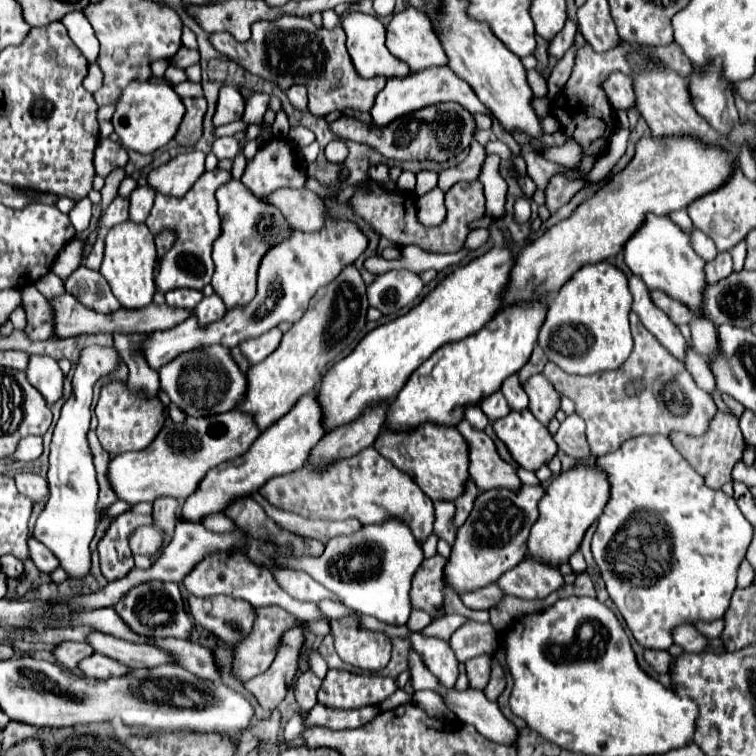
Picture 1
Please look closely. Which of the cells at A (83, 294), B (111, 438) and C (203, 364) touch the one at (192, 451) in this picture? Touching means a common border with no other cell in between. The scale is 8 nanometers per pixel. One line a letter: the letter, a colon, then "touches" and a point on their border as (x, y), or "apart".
A: apart
B: touches (144, 448)
C: touches (211, 415)

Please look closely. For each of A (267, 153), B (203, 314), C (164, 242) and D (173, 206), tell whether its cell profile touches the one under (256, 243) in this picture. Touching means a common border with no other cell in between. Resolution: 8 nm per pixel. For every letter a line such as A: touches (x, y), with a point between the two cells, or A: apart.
A: touches (249, 189)
B: touches (220, 300)
C: apart
D: touches (220, 227)

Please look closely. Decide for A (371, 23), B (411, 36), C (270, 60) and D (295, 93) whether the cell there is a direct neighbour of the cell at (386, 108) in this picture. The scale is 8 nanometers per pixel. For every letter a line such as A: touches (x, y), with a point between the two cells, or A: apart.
A: touches (399, 76)
B: touches (429, 66)
C: touches (377, 94)
D: apart

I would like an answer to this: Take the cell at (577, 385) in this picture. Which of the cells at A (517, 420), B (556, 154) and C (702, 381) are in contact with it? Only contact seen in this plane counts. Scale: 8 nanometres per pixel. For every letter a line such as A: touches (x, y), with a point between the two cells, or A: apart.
A: apart
B: apart
C: touches (695, 381)

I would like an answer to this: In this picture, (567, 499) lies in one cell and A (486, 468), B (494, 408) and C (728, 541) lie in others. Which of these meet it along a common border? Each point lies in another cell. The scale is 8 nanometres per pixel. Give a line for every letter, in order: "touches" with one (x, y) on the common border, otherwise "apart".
A: apart
B: apart
C: touches (609, 484)

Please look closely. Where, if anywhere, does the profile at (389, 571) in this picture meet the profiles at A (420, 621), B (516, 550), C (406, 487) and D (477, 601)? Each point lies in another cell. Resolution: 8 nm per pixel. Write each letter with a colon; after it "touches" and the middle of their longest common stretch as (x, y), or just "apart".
A: touches (409, 617)
B: apart
C: touches (399, 520)
D: apart

